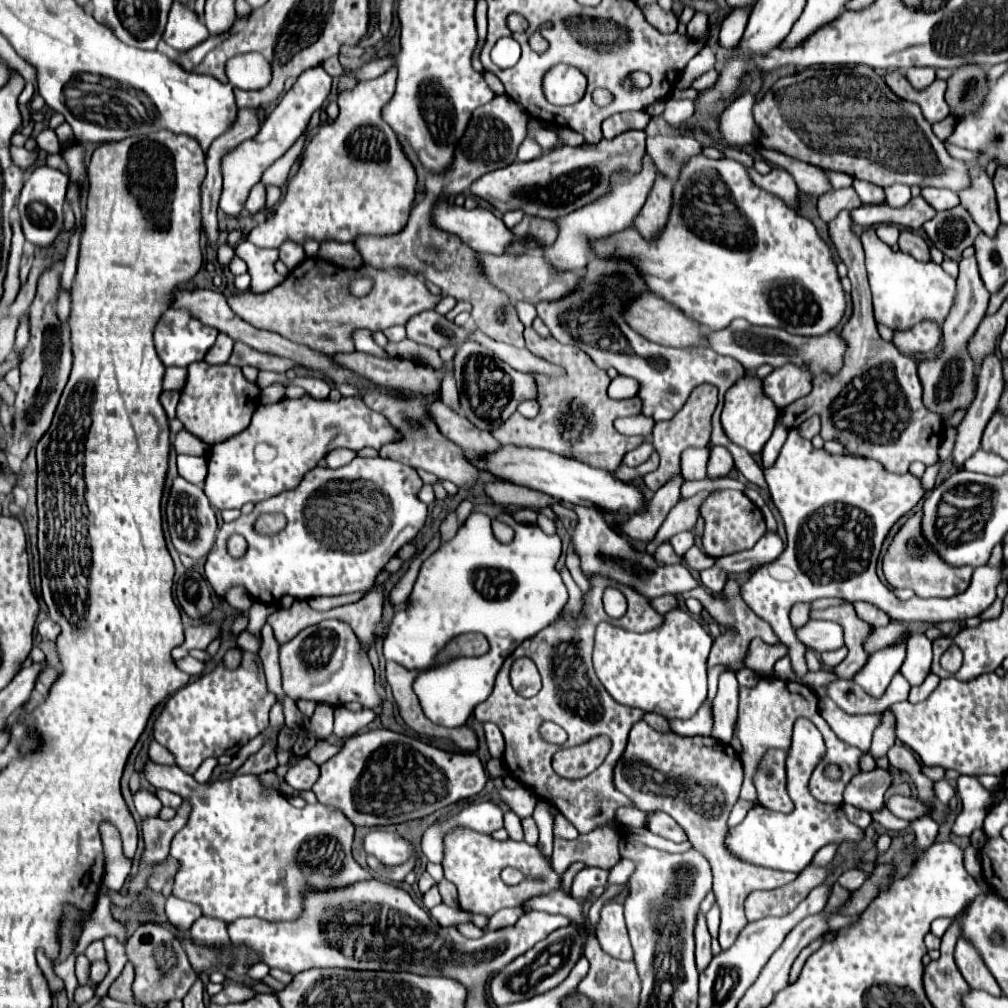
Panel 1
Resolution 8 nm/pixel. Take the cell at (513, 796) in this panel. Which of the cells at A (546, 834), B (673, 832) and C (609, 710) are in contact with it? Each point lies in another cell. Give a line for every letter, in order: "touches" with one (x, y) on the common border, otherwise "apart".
A: touches (534, 807)
B: apart
C: touches (531, 791)

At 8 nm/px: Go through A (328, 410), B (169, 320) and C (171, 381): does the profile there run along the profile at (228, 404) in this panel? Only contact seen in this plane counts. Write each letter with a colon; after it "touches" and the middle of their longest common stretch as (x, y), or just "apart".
A: touches (241, 430)
B: touches (194, 362)
C: touches (186, 379)

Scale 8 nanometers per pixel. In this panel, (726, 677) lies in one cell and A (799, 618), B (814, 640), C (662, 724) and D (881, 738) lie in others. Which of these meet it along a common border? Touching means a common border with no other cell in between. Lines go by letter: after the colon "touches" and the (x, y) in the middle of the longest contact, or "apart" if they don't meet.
A: apart
B: apart
C: apart
D: apart

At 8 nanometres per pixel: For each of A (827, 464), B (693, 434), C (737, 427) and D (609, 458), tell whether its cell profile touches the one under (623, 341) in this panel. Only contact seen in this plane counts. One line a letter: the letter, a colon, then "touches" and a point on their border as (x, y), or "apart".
A: touches (765, 480)
B: touches (687, 400)
C: touches (722, 425)
D: touches (581, 349)

